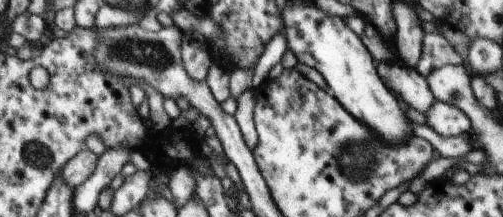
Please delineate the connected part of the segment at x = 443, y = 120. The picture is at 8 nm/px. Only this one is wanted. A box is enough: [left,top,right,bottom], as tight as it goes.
[426,101,473,137]

